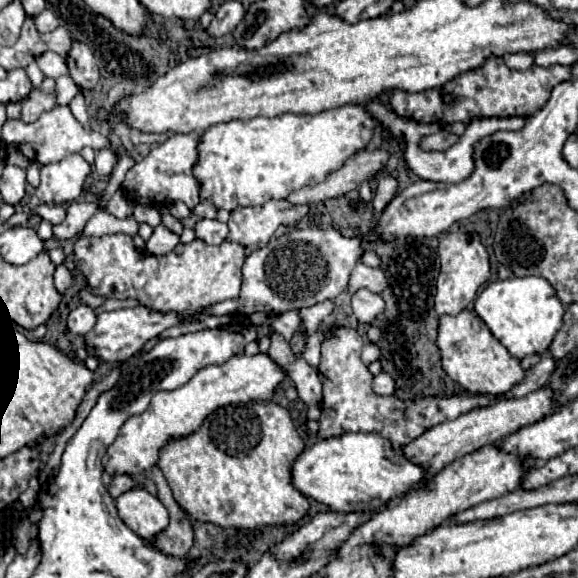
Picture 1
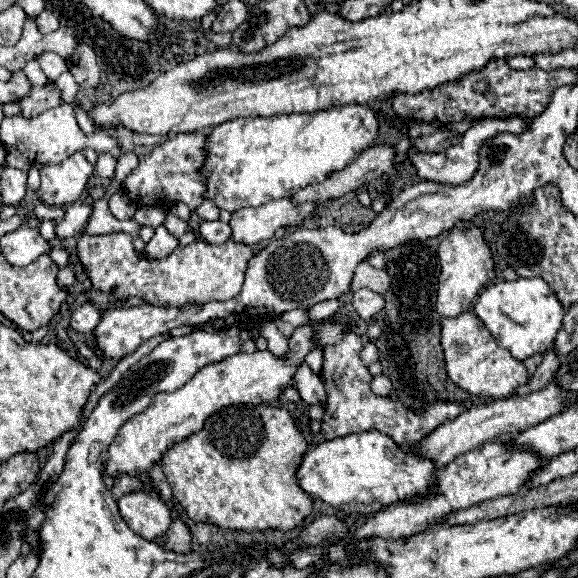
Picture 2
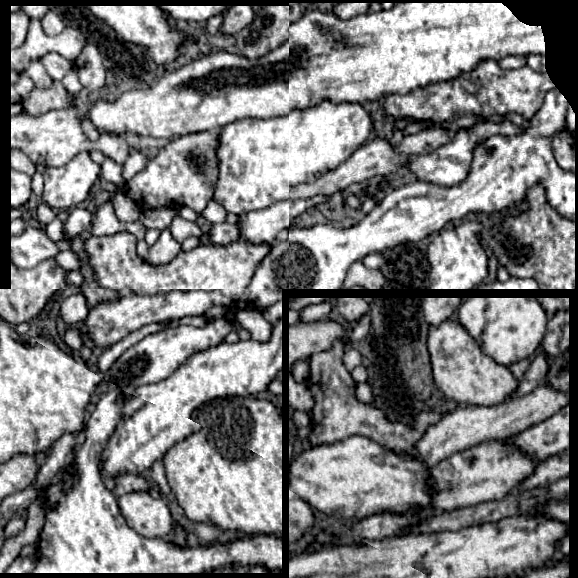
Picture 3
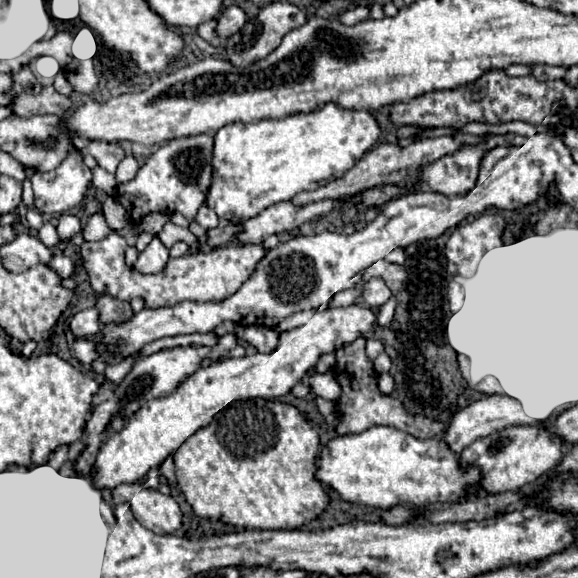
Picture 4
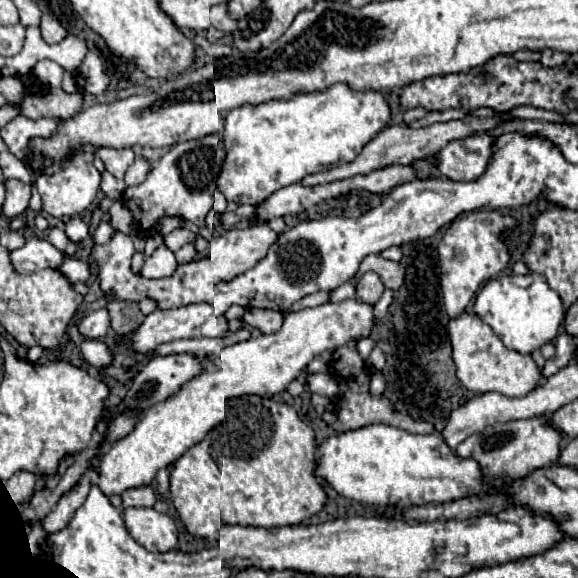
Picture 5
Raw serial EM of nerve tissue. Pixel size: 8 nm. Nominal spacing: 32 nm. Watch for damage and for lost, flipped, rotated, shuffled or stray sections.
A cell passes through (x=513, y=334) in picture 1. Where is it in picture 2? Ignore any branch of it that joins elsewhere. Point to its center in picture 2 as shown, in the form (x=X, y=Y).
(x=524, y=316)

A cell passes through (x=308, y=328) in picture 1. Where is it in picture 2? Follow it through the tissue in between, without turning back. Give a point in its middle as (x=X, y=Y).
(x=326, y=309)

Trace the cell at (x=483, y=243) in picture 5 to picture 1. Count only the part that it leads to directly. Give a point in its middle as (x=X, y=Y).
(x=465, y=263)

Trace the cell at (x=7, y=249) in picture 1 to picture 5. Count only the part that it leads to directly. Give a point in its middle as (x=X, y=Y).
(x=37, y=254)

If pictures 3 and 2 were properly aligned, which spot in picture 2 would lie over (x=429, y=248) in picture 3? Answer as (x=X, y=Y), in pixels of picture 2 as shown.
(x=439, y=249)

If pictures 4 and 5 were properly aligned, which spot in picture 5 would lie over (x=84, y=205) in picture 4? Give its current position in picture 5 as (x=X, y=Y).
(x=91, y=208)

